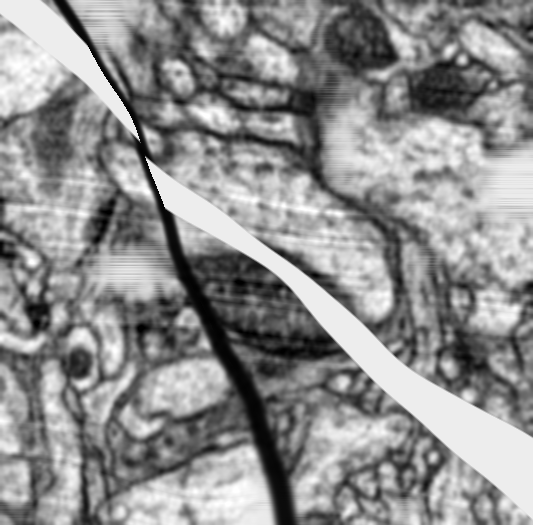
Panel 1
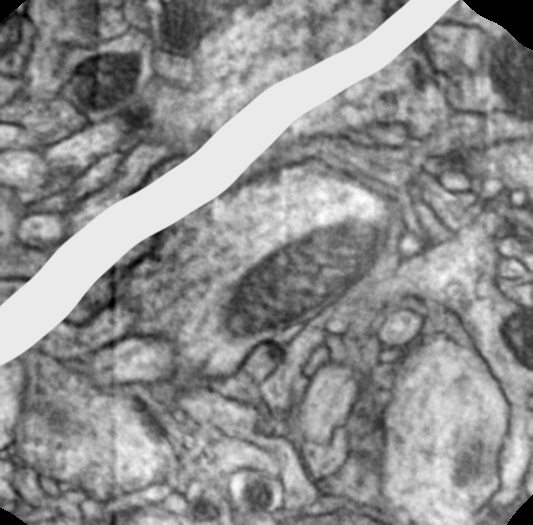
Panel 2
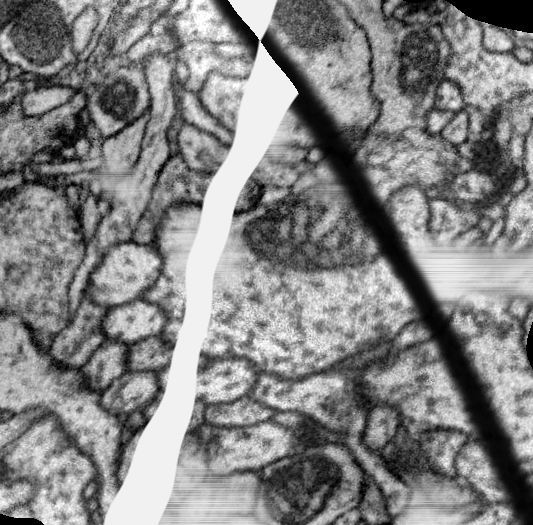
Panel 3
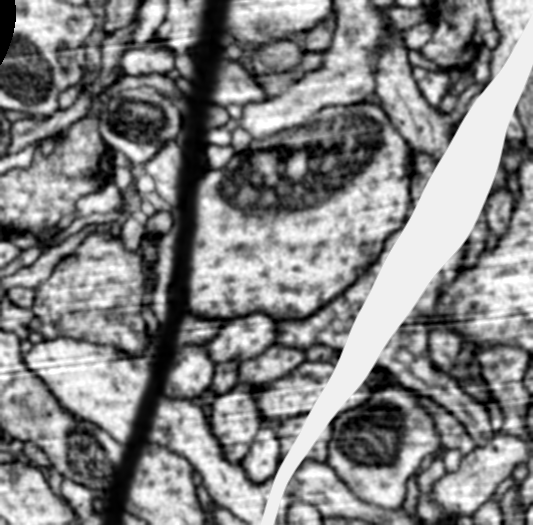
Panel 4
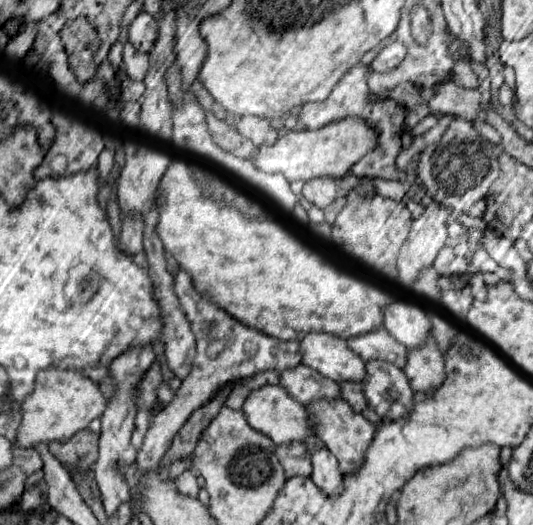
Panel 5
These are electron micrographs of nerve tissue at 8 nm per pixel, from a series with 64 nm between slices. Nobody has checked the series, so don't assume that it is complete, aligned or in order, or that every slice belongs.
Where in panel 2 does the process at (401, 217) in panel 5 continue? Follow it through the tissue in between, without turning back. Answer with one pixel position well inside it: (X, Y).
(244, 385)

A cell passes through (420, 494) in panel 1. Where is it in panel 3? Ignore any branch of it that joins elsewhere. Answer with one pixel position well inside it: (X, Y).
(487, 78)

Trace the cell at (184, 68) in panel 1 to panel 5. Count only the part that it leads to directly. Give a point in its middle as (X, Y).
(386, 389)

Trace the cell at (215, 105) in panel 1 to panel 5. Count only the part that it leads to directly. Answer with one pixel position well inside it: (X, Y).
(325, 354)

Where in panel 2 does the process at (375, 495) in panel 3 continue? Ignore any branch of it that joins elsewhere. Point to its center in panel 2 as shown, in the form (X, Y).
(133, 10)

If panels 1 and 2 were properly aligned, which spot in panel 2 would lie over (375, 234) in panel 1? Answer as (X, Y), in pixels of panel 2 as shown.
(298, 172)

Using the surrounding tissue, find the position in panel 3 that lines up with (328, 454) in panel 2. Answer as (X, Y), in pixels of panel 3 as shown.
(202, 59)

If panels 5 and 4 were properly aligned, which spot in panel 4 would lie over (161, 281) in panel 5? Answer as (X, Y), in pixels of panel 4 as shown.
(466, 267)

